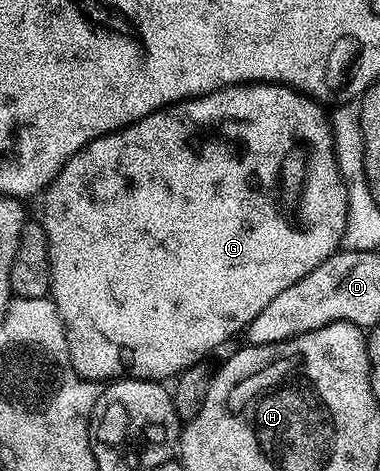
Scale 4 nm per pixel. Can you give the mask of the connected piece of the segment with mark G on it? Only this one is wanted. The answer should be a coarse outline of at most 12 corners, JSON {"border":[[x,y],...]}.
{"border":[[227,85],[43,194],[79,377],[201,364],[344,240],[329,110]]}

